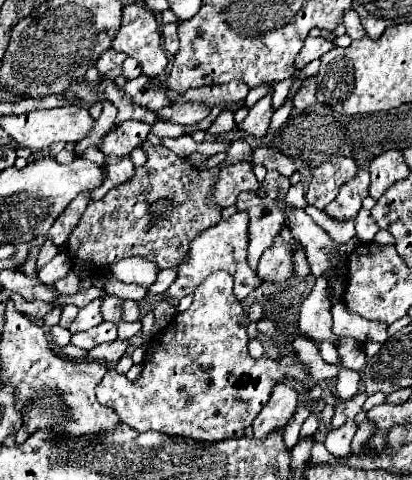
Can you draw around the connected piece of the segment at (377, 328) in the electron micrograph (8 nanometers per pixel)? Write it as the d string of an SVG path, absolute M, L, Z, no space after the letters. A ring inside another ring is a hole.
M341 301L333 305L331 313L333 313L333 333L337 337L353 337L359 343L369 343L369 341L385 343L387 341L385 325L345 311Z

